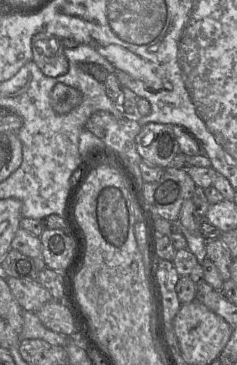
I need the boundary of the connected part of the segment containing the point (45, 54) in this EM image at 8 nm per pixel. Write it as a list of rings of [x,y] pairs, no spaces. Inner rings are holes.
[[[36,34],[32,37],[32,61],[45,76],[58,77],[68,72],[69,62],[64,55],[64,46],[61,39]]]

